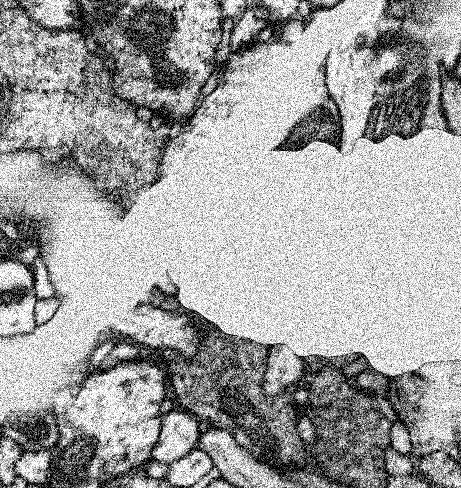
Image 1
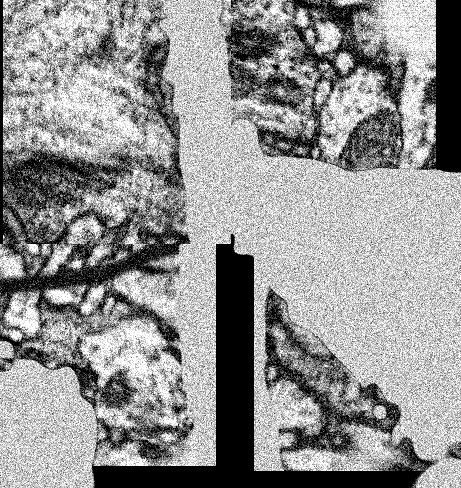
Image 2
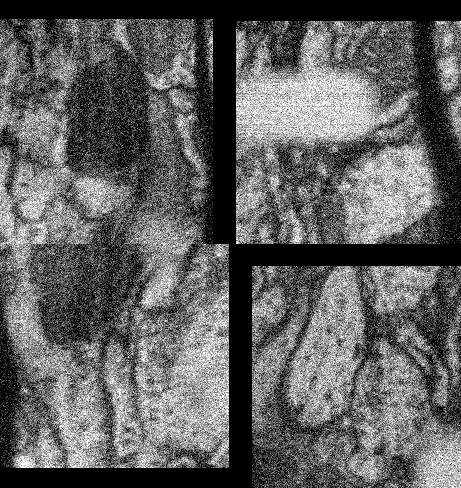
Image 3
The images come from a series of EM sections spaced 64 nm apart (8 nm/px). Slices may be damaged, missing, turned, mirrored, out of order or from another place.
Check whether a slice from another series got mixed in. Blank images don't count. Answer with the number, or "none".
3

